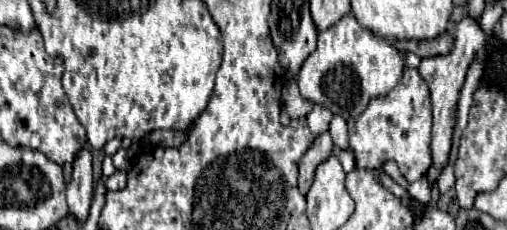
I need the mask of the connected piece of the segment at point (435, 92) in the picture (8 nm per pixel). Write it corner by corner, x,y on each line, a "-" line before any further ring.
464,17
460,23
456,23
456,41
454,41
454,49
444,57
426,57
420,61
420,75
422,79
428,83
430,89
430,97
432,97
432,111
434,111
434,127
432,127
432,167
428,169
428,181
438,179
442,167
448,161
448,153
450,153
450,145
452,145
452,131
454,131
454,111
456,111
456,103
460,97
460,89
464,85
464,77
466,71
474,59
474,53
480,51
484,47
484,33
478,27
478,23
474,23
472,19

